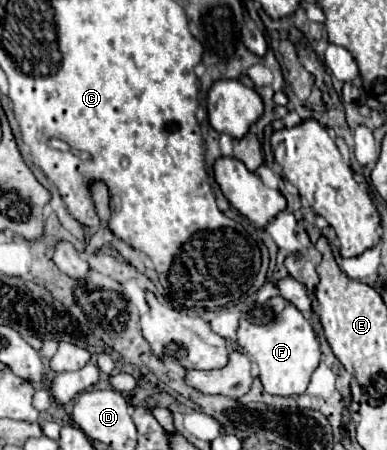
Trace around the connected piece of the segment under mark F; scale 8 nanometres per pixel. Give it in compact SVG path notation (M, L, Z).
M281 296L271 298L265 304L241 314L237 342L245 348L247 356L257 366L263 388L275 396L303 394L321 356L319 342L315 338L311 324L291 302L287 302Z

